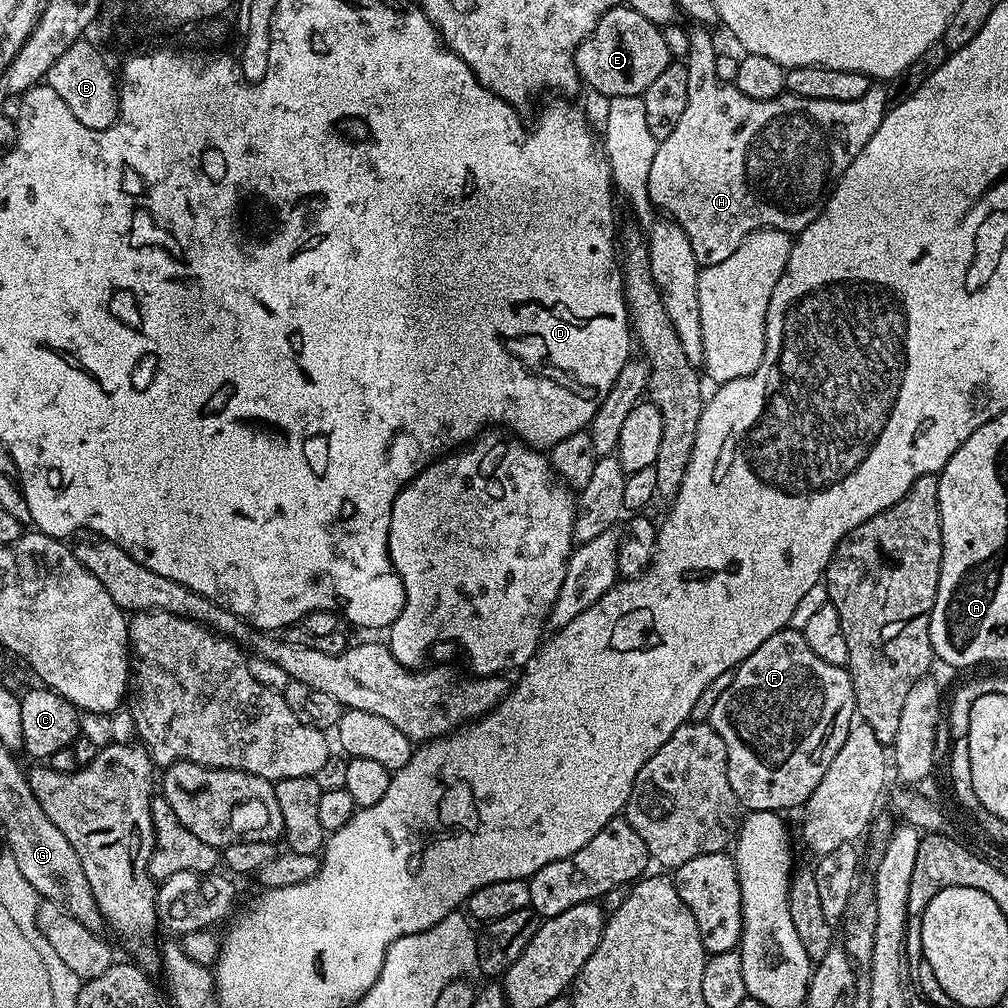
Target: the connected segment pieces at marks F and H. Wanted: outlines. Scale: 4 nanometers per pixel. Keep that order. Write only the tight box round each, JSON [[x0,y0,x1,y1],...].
[[710,626,856,813],[648,26,890,268]]

